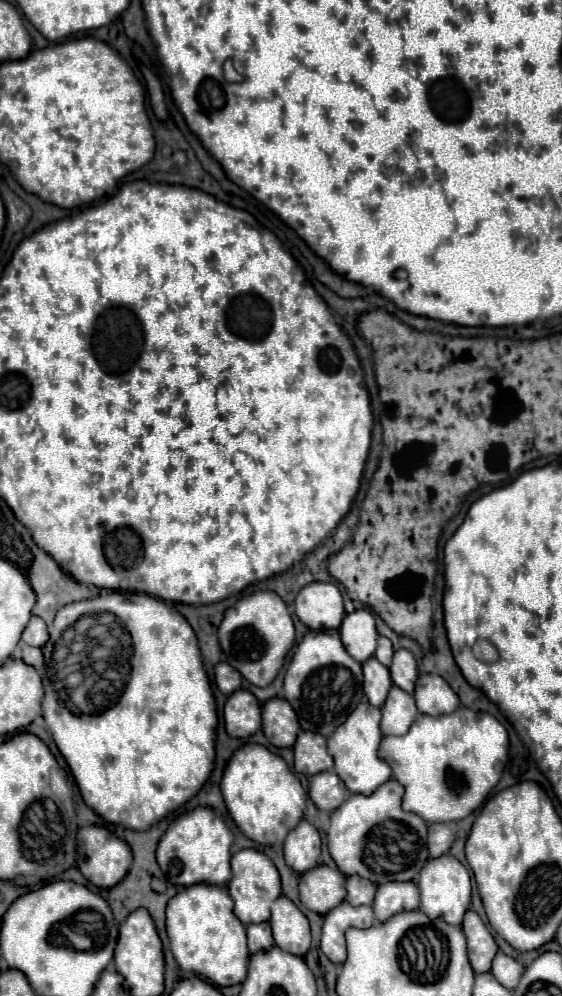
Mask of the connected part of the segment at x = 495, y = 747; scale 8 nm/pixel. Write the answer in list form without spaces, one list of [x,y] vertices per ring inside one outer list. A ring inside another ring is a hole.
[[[461,708],[443,716],[419,716],[407,734],[385,736],[379,746],[379,756],[391,766],[393,778],[403,784],[403,810],[419,814],[425,822],[457,822],[477,810],[499,782],[509,754],[507,730],[489,714],[471,708]]]

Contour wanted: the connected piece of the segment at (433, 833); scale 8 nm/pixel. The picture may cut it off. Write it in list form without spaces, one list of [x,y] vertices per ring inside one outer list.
[[[429,824],[429,856],[445,854],[453,844],[453,830],[449,824]]]

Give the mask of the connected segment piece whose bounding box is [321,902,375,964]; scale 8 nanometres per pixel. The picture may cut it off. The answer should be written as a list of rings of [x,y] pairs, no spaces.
[[[341,902],[331,912],[323,916],[323,934],[321,934],[321,952],[333,962],[343,964],[345,952],[345,930],[347,928],[369,928],[375,924],[373,908],[371,906],[351,906]]]

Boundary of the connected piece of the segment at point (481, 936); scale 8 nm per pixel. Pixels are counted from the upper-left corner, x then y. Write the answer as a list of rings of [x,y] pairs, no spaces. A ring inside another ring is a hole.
[[[467,910],[463,916],[463,932],[467,938],[467,954],[473,970],[479,972],[489,972],[491,970],[491,960],[497,954],[497,944],[483,924],[483,920],[477,916],[477,912]]]

